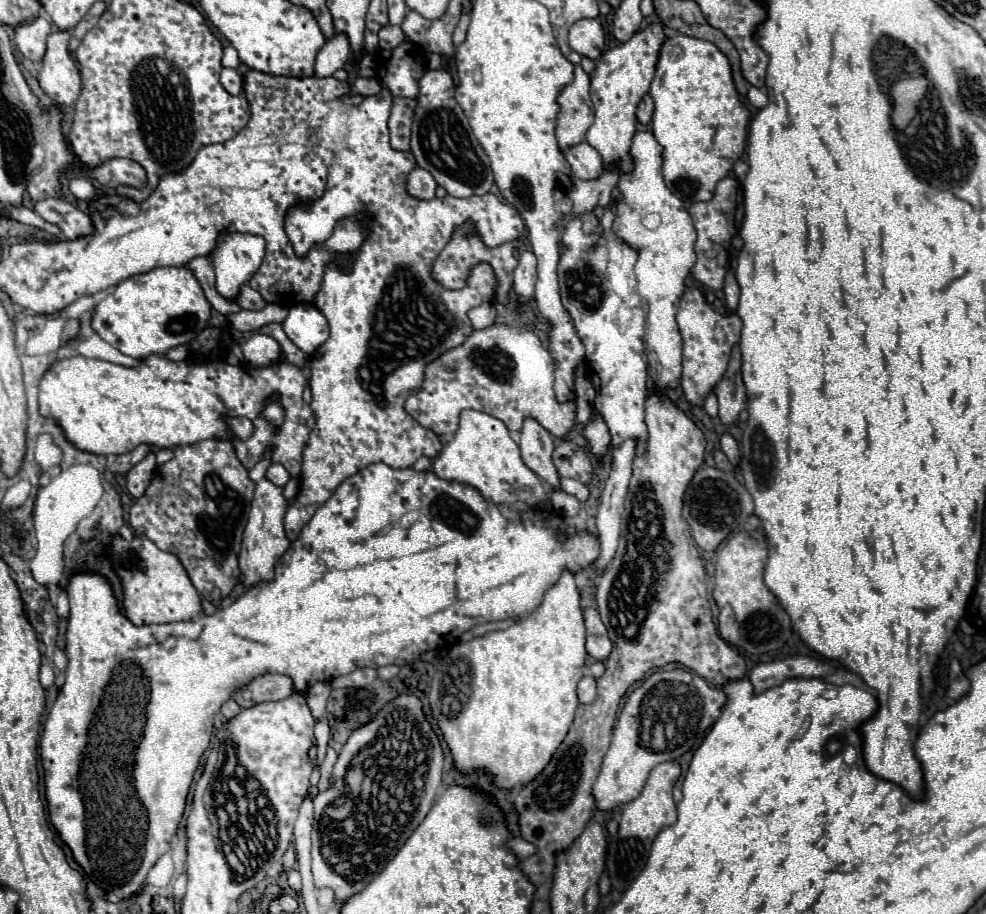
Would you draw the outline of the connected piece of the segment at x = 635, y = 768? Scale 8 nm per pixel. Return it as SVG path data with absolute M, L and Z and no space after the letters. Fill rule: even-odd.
M675 668L651 674L641 686L637 686L629 694L617 718L611 746L593 784L595 806L607 812L635 800L643 790L649 772L657 764L681 758L687 750L703 740L715 718L721 716L721 708L725 706L725 702L727 694L721 688L709 686L701 676L689 670ZM643 732L651 732L653 742L649 746L641 746Z

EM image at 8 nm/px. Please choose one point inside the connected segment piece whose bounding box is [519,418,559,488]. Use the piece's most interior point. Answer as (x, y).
(536, 444)

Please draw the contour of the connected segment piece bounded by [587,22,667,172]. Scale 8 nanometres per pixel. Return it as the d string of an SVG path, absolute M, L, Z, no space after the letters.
M661 22L649 24L647 28L637 32L629 42L607 50L599 58L595 72L591 74L591 102L595 110L595 122L587 130L587 142L603 156L605 166L619 164L621 172L629 172L633 168L633 162L629 158L629 146L637 130L635 108L639 100L647 94L649 84L653 80L659 50L667 40L667 34L663 30L665 26Z

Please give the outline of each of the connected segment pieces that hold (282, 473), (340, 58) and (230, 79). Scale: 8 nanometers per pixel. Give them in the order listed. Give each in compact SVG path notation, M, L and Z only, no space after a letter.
M271 464L267 470L267 478L269 478L269 482L273 482L277 486L285 486L291 476L287 474L287 470L281 464Z
M343 32L333 34L333 38L329 38L317 54L315 74L331 76L335 70L345 68L345 64L349 62L349 56L351 56L351 46L349 46L347 36Z
M223 68L221 70L221 86L233 94L233 96L241 96L243 94L243 86L241 86L243 78L239 74L239 70L233 70L233 68Z

